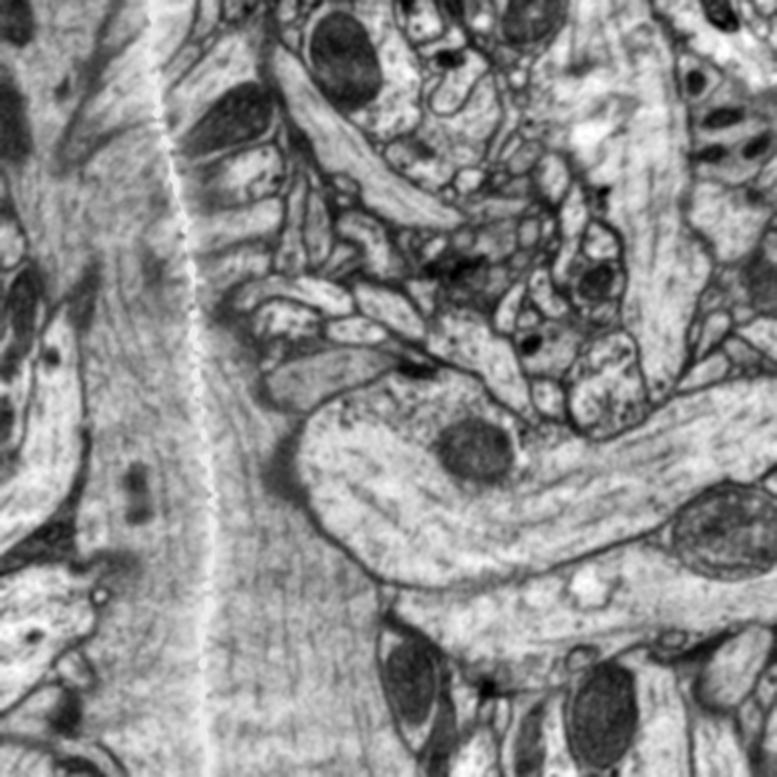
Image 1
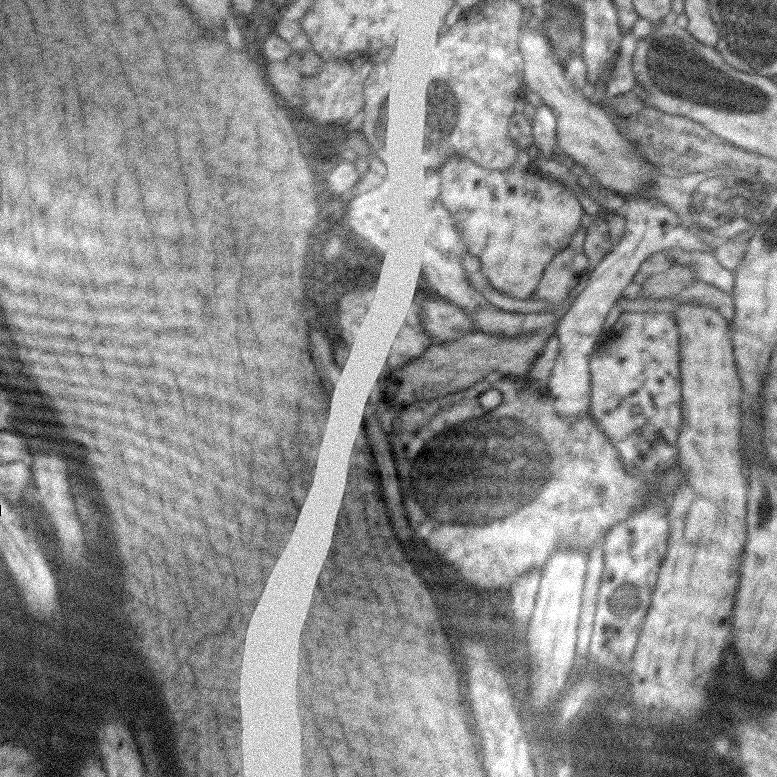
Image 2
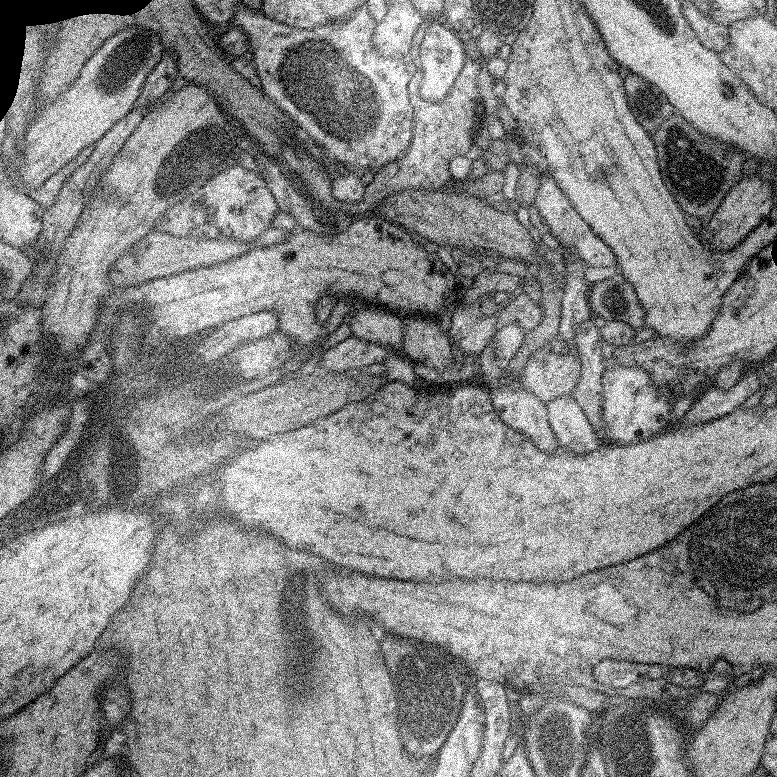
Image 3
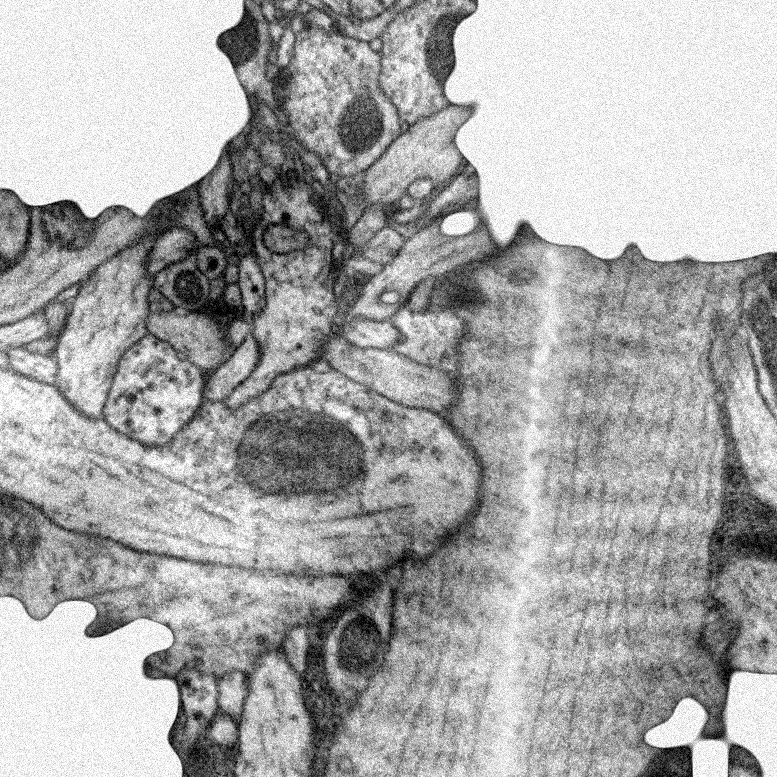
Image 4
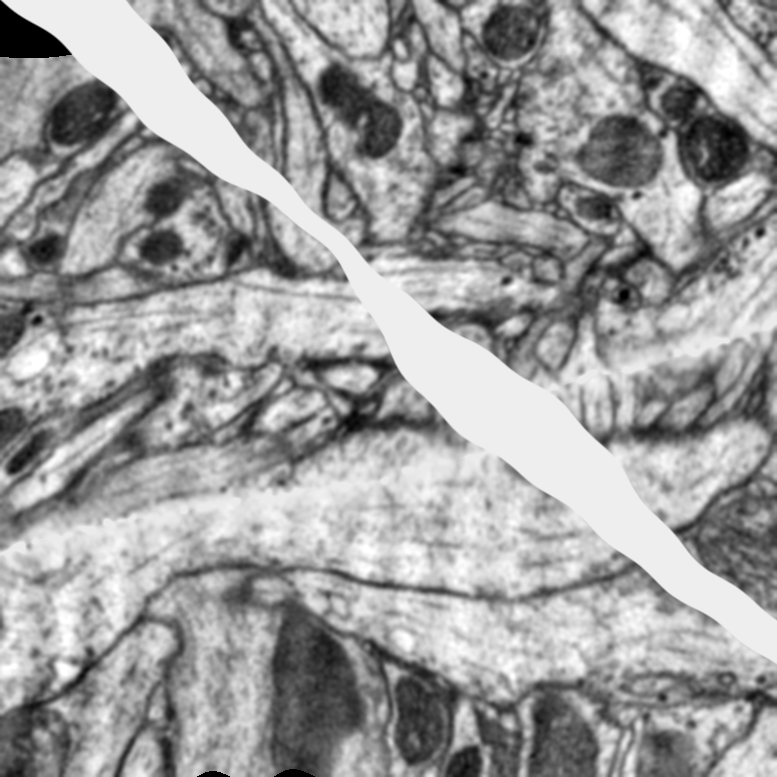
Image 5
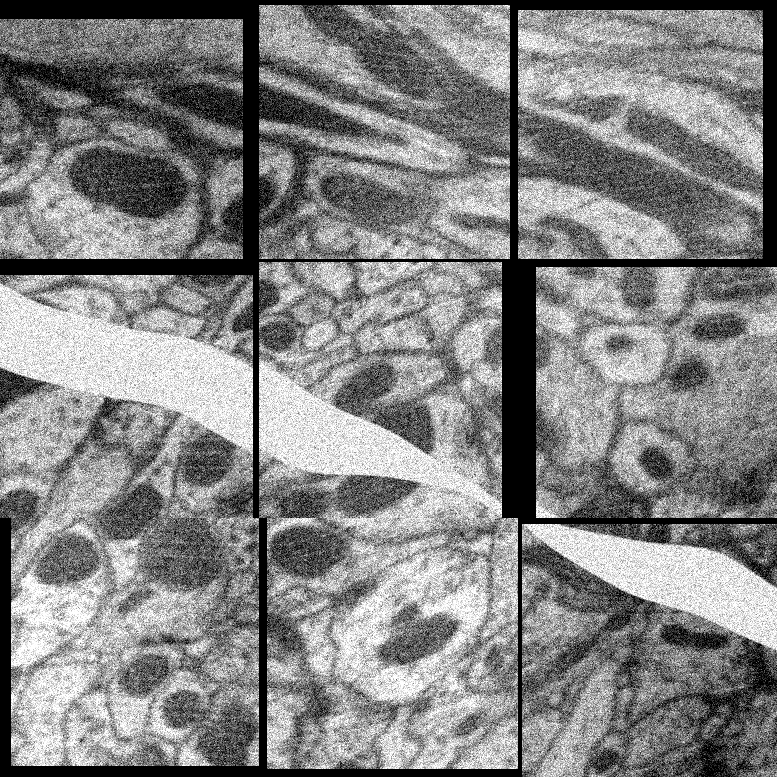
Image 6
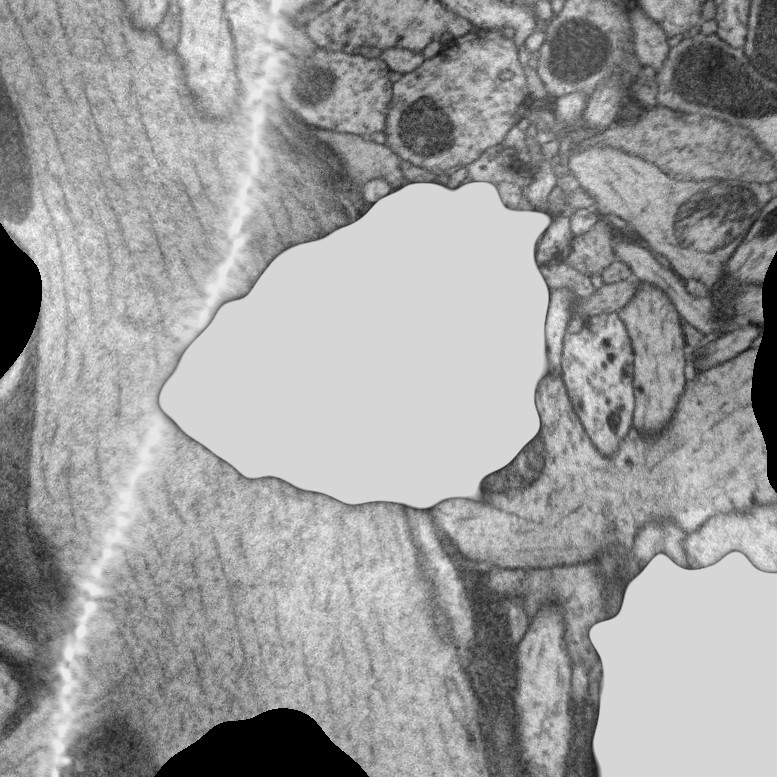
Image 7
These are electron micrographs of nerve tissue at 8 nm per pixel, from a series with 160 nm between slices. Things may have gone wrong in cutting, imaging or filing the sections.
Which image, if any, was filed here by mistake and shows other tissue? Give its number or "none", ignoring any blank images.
6

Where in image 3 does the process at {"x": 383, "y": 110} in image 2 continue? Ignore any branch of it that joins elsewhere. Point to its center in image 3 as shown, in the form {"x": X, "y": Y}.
{"x": 446, "y": 130}

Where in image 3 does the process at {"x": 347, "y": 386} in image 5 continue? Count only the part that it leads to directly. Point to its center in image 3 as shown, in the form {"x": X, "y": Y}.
{"x": 383, "y": 328}

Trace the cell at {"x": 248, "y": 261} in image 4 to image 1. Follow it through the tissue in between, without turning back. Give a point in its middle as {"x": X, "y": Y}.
{"x": 504, "y": 317}

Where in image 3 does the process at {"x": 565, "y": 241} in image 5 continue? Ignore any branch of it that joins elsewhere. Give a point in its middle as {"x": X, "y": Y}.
{"x": 440, "y": 216}

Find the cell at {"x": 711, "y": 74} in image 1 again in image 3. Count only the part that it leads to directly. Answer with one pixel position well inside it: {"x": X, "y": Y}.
{"x": 649, "y": 105}

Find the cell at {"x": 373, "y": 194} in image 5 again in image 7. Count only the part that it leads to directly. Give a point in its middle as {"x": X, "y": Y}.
{"x": 341, "y": 93}

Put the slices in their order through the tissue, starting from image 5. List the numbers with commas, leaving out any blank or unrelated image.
5, 3, 1, 4, 7, 2

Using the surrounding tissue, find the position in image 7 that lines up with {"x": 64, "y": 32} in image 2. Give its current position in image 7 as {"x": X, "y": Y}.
{"x": 80, "y": 85}

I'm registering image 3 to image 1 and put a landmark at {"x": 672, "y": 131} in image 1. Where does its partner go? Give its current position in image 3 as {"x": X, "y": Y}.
{"x": 636, "y": 143}

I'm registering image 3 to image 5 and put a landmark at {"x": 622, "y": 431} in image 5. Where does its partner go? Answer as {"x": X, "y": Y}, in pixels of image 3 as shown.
{"x": 610, "y": 463}

